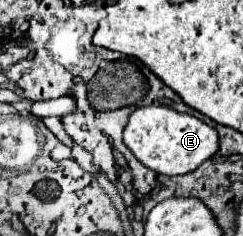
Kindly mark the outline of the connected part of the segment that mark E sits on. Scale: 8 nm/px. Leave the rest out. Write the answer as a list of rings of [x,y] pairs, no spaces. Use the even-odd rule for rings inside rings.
[[[149,105],[149,107],[137,107],[129,123],[123,131],[123,143],[133,151],[133,155],[149,169],[161,173],[161,175],[185,175],[191,173],[207,161],[215,151],[219,149],[219,135],[217,131],[207,125],[205,121],[179,113],[165,105]]]

